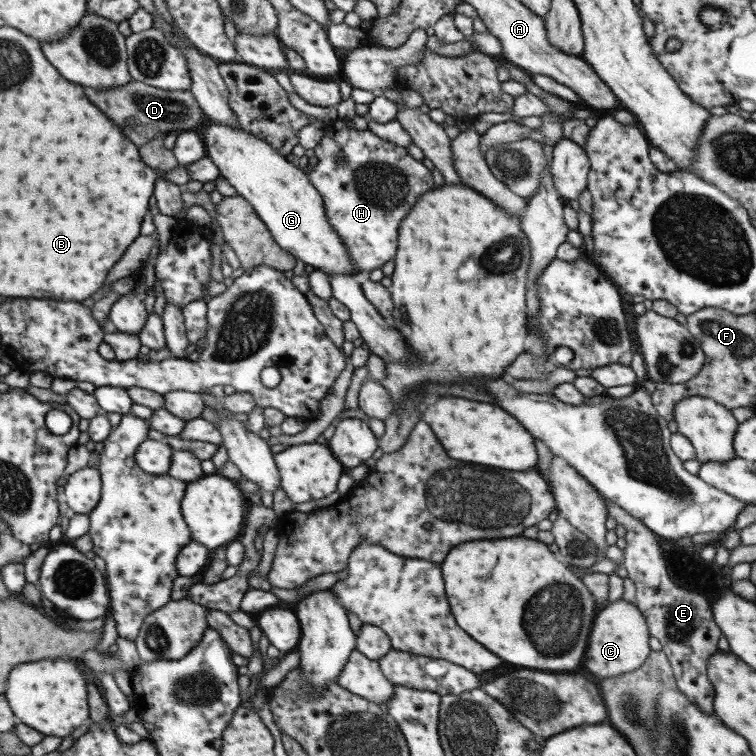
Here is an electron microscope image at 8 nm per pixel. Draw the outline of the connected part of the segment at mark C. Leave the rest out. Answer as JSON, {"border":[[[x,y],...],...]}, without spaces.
{"border":[[[621,600],[607,602],[606,606],[595,615],[594,628],[590,632],[588,650],[584,658],[586,670],[600,678],[610,678],[618,674],[634,672],[646,662],[651,653],[649,629],[644,615],[633,603]]]}

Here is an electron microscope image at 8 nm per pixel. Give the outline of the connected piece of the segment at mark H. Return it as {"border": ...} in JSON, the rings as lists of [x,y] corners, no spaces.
{"border":[[[343,119],[326,123],[324,130],[322,141],[314,149],[316,155],[306,172],[314,188],[322,195],[328,222],[347,246],[356,274],[364,277],[394,258],[400,220],[412,210],[420,195],[434,188],[432,172],[421,161],[414,160],[405,148],[380,139],[371,130],[347,126]]]}

